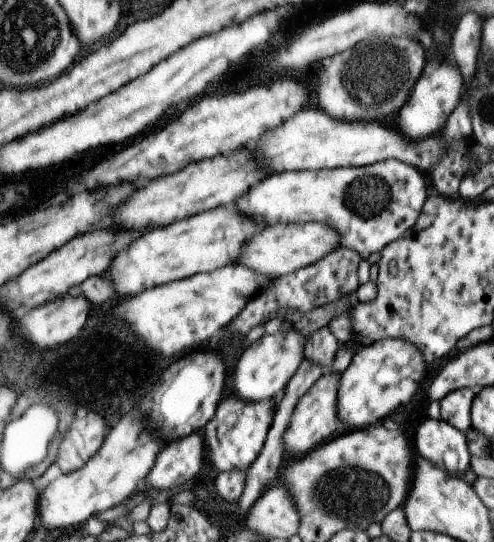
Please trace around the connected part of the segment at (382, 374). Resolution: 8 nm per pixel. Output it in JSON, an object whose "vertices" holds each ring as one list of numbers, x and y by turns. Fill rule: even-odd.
{"vertices":[[384,339,362,345,351,356,338,381,335,415,339,420,339,432,362,430,387,419,390,412,416,394,418,384,429,368,422,349,407,340]]}

